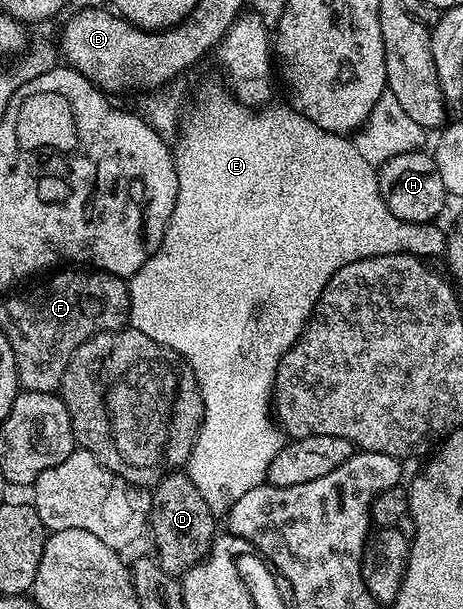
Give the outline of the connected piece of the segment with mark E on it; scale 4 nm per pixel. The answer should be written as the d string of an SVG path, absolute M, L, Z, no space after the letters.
M224 88L213 89L206 97L197 101L193 111L186 114L179 127L179 136L176 138L175 160L177 163L177 198L175 211L171 211L171 219L167 223L167 231L163 235L163 243L139 267L139 271L128 278L129 287L129 325L138 329L147 339L159 343L163 348L175 351L179 357L190 365L198 381L201 391L205 414L202 416L201 429L195 439L195 447L189 456L187 472L191 483L203 495L203 503L207 503L214 515L228 514L229 508L239 503L242 495L247 495L255 487L266 484L269 476L271 461L279 455L283 444L283 433L279 428L274 414L271 412L273 400L273 384L279 363L283 355L301 337L305 325L317 306L319 295L323 287L347 263L362 261L368 257L379 255L395 255L396 253L409 253L413 257L430 259L429 257L446 256L446 230L440 229L440 224L413 225L409 221L391 215L387 203L381 194L377 182L378 170L363 155L359 155L356 144L348 136L331 131L323 131L311 119L301 113L296 113L288 104L270 104L268 107L253 108L242 105L232 92Z

